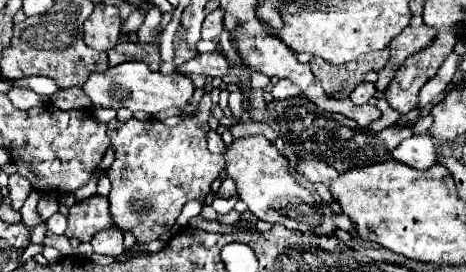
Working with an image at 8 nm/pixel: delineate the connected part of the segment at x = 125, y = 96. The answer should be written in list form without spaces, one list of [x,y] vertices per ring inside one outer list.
[[[128,61],[116,67],[106,69],[104,73],[92,73],[86,85],[82,87],[86,95],[92,99],[96,107],[110,107],[110,109],[130,109],[130,111],[144,111],[144,113],[158,113],[170,107],[184,109],[194,95],[194,83],[190,77],[182,77],[178,73],[162,75],[158,71],[150,71],[142,61]]]

